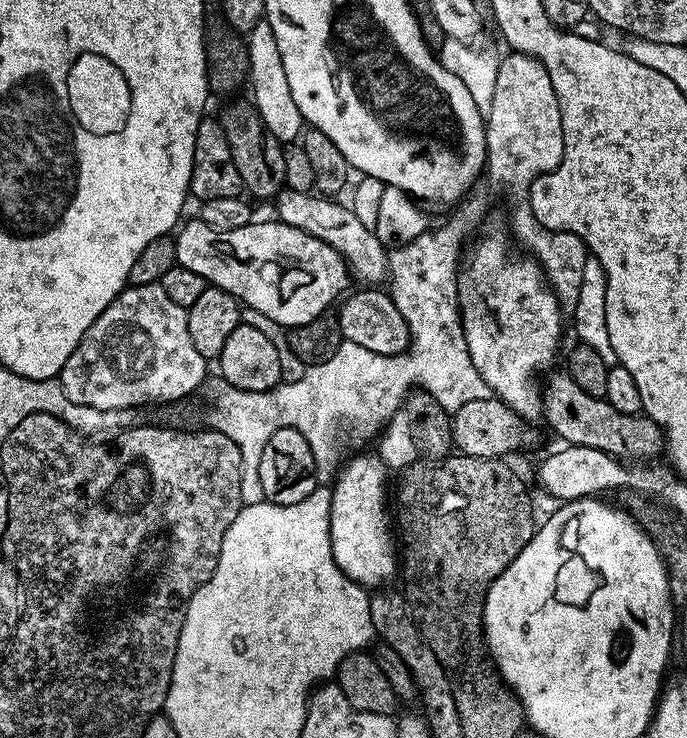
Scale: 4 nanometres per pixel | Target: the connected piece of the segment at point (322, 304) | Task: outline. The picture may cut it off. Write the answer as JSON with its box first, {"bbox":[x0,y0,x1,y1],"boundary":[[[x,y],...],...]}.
{"bbox":[175,218,350,330],"boundary":[[[193,218],[175,233],[176,263],[186,270],[194,270],[194,274],[202,274],[211,287],[226,290],[241,305],[258,310],[258,314],[266,314],[266,318],[274,318],[274,322],[287,330],[314,322],[314,318],[325,315],[331,309],[328,307],[332,303],[335,305],[349,291],[350,273],[348,261],[338,254],[338,250],[302,230],[294,230],[294,226],[280,223],[279,219],[271,219],[257,219],[246,226],[238,226],[238,230],[219,232],[205,220]]]}

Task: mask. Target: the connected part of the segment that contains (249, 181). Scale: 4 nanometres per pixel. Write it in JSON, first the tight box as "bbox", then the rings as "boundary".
{"bbox":[218,98,286,201],"boundary":[[[240,98],[229,99],[225,103],[229,104],[218,113],[220,125],[226,134],[226,142],[230,142],[230,158],[234,158],[234,166],[238,166],[238,178],[243,191],[249,192],[247,195],[253,201],[275,201],[279,192],[284,191],[286,187],[284,183],[286,178],[284,148],[281,141],[277,140],[276,136],[262,122],[260,111],[256,109],[255,103],[249,102],[247,99],[245,99],[246,101],[236,99]]]}

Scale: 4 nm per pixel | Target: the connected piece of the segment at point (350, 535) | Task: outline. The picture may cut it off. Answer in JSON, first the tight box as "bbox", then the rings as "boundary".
{"bbox":[331,454,398,590],"boundary":[[[376,454],[356,456],[350,460],[339,469],[331,485],[332,557],[348,579],[364,585],[365,589],[376,590],[387,585],[384,583],[398,572],[398,548],[394,543],[394,528],[390,523],[390,488],[387,488],[389,473],[384,461]]]}

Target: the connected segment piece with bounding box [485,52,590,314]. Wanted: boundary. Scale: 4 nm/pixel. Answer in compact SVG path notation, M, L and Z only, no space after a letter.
M510 52L507 53L506 58L502 58L498 63L496 81L494 87L494 93L492 97L492 107L490 109L490 114L485 119L485 128L487 130L487 158L488 163L486 165L487 175L490 177L495 176L496 179L501 180L501 182L508 188L512 188L512 194L514 196L514 208L512 210L512 229L513 235L517 236L520 240L521 244L526 246L531 252L529 252L537 261L540 263L540 267L544 271L544 275L548 280L548 285L555 293L556 297L559 298L561 309L568 314L575 313L576 306L578 302L578 297L581 294L582 288L582 277L583 277L583 267L586 266L586 262L590 258L590 253L585 246L585 243L582 242L580 238L576 234L570 231L566 231L564 229L551 229L548 227L542 226L540 222L534 218L533 211L530 209L528 204L528 192L530 186L534 181L537 180L542 174L553 172L554 169L557 168L560 164L561 153L564 150L564 135L562 134L562 126L561 126L561 110L560 103L557 100L557 94L554 93L553 82L550 81L550 74L546 73L546 68L542 66L539 59L535 56L522 55L520 52Z

